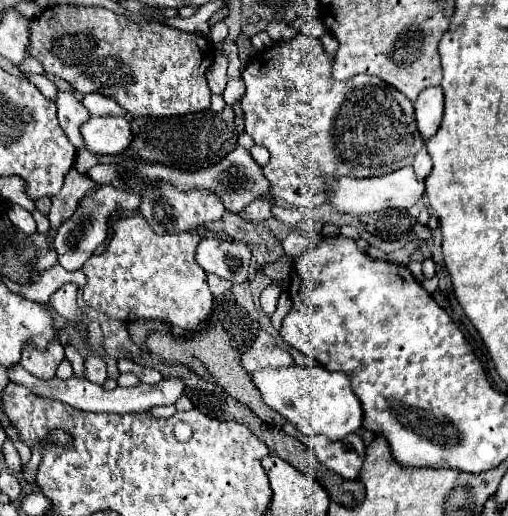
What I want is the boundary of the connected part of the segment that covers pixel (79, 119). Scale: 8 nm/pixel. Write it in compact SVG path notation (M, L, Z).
M59 90L55 104L57 104L57 110L59 110L59 124L61 124L61 128L69 136L71 144L77 150L81 150L83 148L83 140L81 140L81 134L79 134L79 126L83 122L87 122L91 118L91 114L87 114L87 108L83 106L81 100L77 100L73 96L73 92Z

